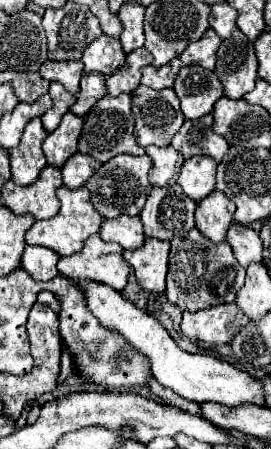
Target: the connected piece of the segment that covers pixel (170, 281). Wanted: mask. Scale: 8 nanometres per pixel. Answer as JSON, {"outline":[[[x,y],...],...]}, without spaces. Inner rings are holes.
{"outline":[[[192,229],[186,237],[174,237],[170,241],[170,265],[166,277],[166,297],[170,303],[186,311],[200,311],[220,303],[234,303],[238,289],[244,285],[246,269],[232,255],[228,243],[212,243],[198,229]]]}

